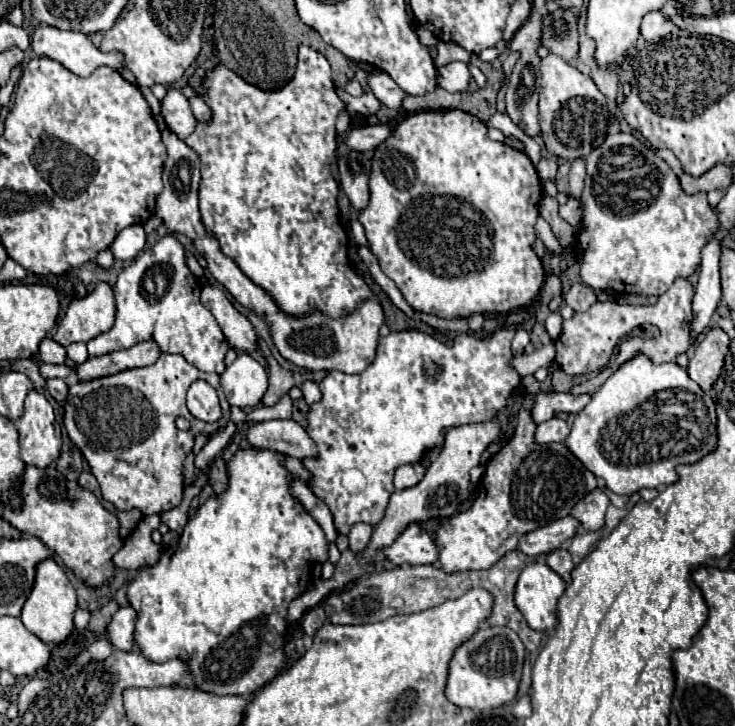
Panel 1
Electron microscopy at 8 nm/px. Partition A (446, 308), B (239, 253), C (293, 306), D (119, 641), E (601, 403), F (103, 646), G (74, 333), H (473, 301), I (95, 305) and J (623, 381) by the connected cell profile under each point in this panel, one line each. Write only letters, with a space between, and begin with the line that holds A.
A H
B C
D
E J
F
G I

